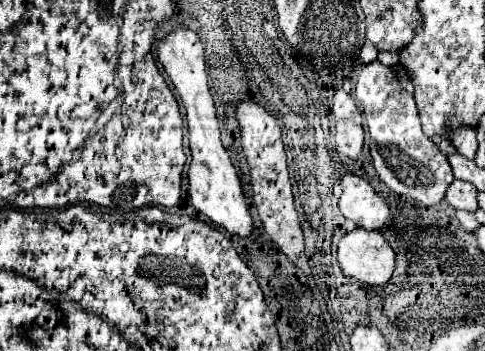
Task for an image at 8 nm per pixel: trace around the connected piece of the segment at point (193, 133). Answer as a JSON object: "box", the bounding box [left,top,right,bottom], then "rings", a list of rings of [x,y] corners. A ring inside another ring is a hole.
{"box":[158,28,252,238],"rings":[[[176,28],[158,46],[158,60],[164,72],[168,74],[170,82],[178,90],[186,112],[190,152],[192,152],[192,162],[188,170],[188,184],[190,184],[188,196],[192,206],[204,216],[208,216],[218,228],[224,228],[230,234],[238,234],[240,238],[252,236],[252,216],[248,212],[246,198],[242,194],[242,184],[220,140],[220,128],[218,128],[214,100],[206,80],[204,48],[200,38],[188,28]]]}

